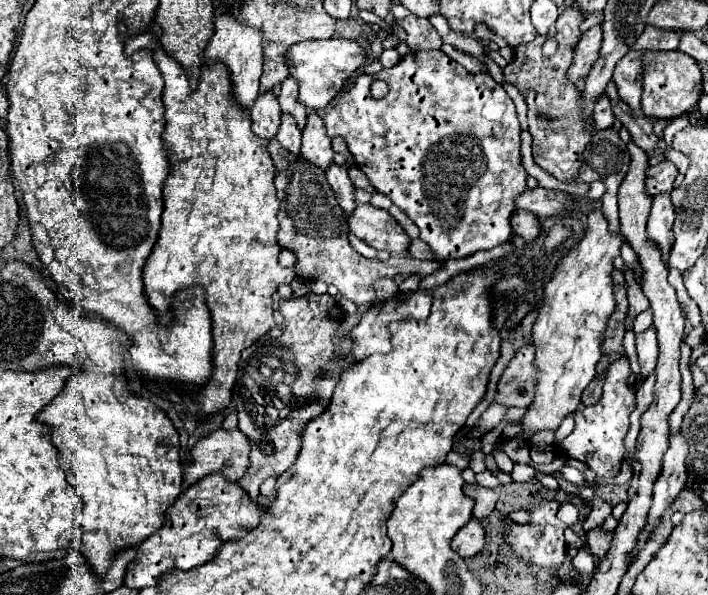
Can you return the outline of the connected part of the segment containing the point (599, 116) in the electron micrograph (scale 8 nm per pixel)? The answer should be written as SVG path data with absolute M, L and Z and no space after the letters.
M603 93L597 100L593 110L595 131L610 129L614 123L614 113L610 107L610 99Z

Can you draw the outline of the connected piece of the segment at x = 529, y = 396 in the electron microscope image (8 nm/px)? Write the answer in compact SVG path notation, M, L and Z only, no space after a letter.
M522 345L506 365L498 385L494 403L506 407L526 407L534 399L534 345Z

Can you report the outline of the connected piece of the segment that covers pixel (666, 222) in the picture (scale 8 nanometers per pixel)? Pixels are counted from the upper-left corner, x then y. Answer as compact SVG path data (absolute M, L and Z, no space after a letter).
M668 193L658 195L654 199L656 201L652 201L652 211L650 211L650 217L648 217L646 233L648 233L648 241L658 245L658 249L662 253L662 261L668 267L668 253L670 253L672 241L674 241L674 233L672 233L674 207L672 207Z

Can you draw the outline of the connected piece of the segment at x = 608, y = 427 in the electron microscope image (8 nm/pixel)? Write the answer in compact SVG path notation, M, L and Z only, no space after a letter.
M620 357L610 365L604 381L604 395L594 407L578 407L574 413L574 431L562 441L562 451L586 463L598 477L616 477L624 455L624 437L628 433L628 415L634 411L634 393L628 389L626 379L630 375L628 357Z

